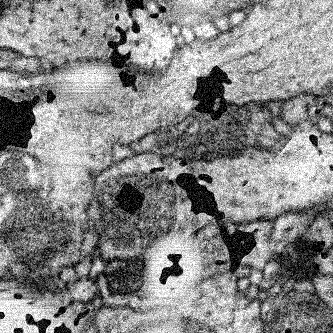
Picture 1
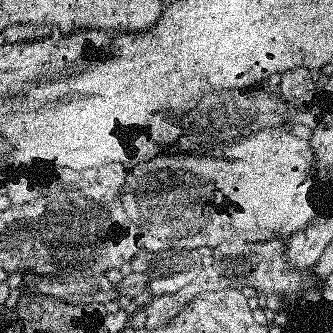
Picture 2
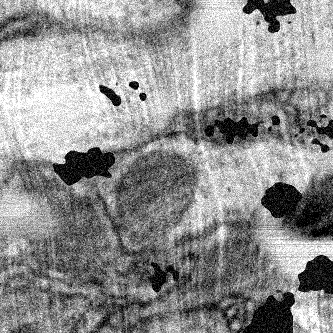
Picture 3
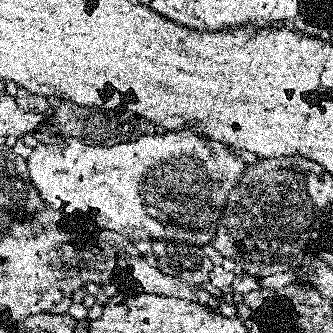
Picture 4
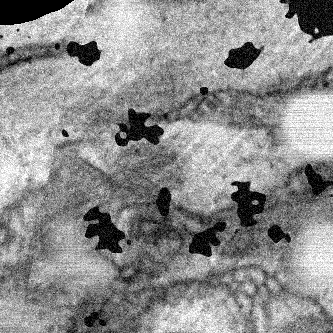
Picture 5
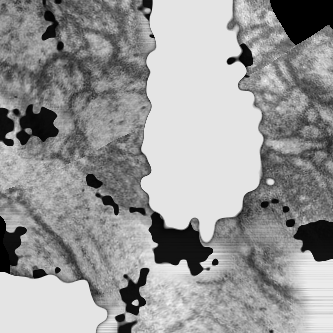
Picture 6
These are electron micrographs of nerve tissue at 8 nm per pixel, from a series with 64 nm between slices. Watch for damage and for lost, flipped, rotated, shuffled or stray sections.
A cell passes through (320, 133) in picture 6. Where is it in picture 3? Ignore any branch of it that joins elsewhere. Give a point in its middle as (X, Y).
(112, 287)

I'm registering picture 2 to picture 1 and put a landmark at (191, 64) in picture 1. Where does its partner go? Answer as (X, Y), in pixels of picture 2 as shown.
(187, 31)

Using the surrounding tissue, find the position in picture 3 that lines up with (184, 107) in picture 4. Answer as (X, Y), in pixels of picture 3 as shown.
(150, 111)

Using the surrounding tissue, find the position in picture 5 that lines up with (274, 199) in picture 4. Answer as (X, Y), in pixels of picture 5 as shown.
(66, 183)

